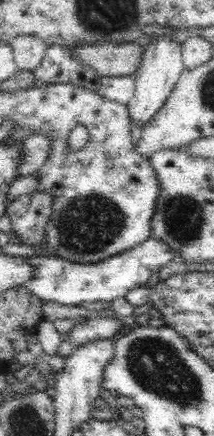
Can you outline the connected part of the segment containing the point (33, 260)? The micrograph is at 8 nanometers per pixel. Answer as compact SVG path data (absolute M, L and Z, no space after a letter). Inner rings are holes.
M149 237L130 251L110 257L96 265L78 265L68 263L59 257L42 255L24 255L20 256L19 260L30 269L28 281L20 285L23 289L44 301L74 306L82 302L112 303L116 299L124 298L132 289L147 286L150 277L159 273L170 261L176 260L176 257L172 248L168 249L163 243Z

